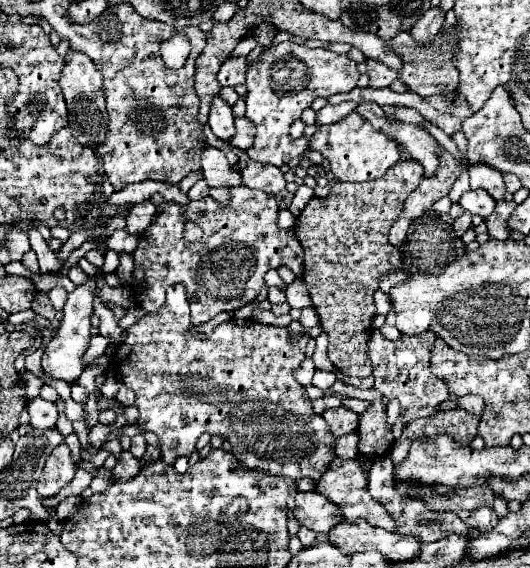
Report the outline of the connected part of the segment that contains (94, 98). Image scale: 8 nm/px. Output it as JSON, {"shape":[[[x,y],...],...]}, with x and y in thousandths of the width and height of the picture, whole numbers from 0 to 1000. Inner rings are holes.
{"shape":[[[130,92],[119,116],[119,134],[111,141],[111,151],[123,165],[126,194],[130,194],[130,225],[145,250],[164,261],[183,261],[202,243],[202,218],[206,201],[198,194],[198,165],[194,165],[194,137],[191,127],[179,120],[168,99],[153,99],[145,92]]]}

